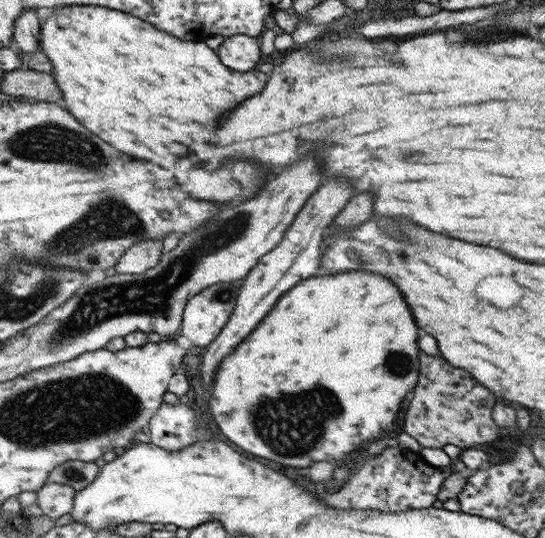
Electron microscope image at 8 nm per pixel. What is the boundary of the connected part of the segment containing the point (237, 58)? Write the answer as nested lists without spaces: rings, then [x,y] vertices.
[[[244,34],[225,37],[222,45],[216,49],[220,62],[228,69],[245,73],[256,69],[261,60],[260,38]]]

